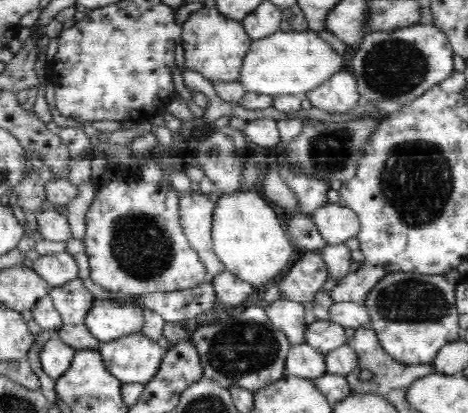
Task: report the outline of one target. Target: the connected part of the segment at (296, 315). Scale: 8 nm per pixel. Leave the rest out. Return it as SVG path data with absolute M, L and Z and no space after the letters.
M279 299L269 303L264 311L276 330L287 336L292 345L305 342L305 309L301 303Z

